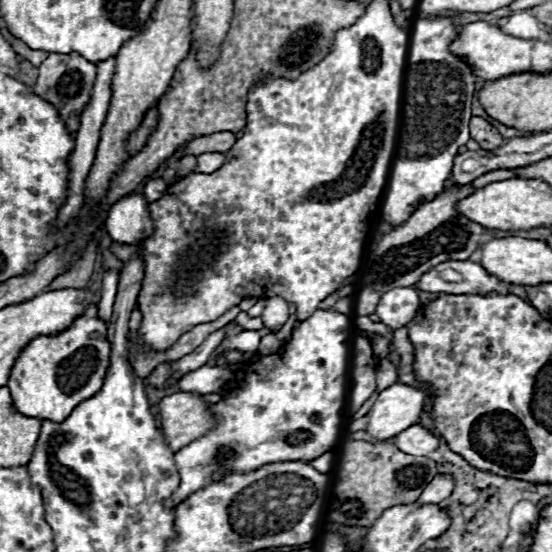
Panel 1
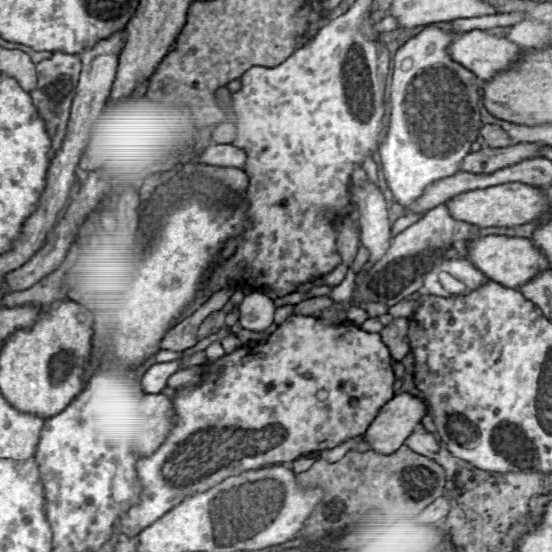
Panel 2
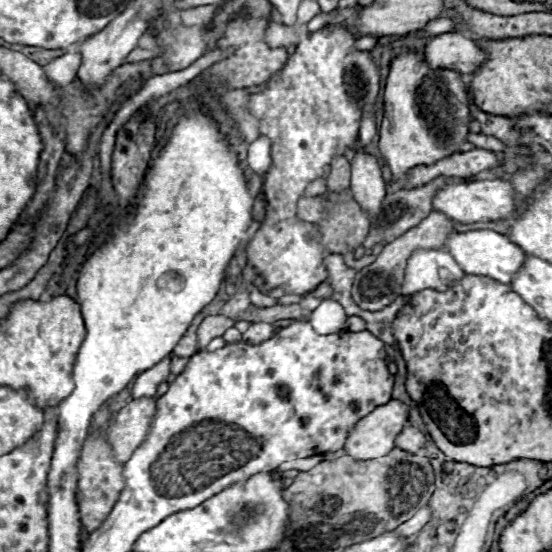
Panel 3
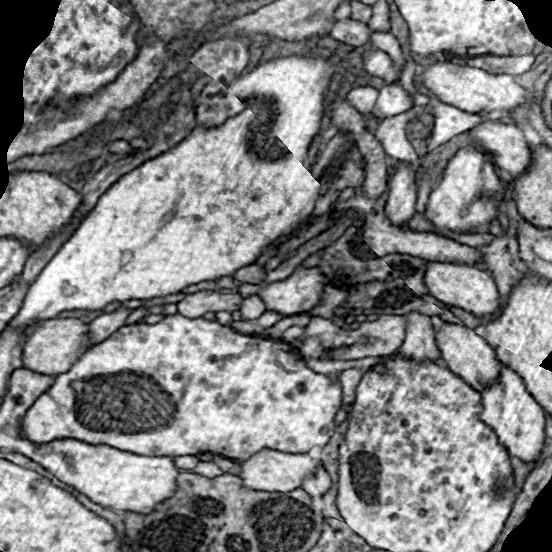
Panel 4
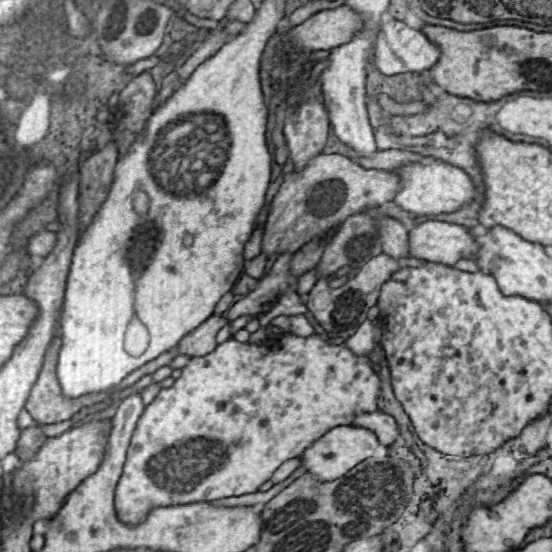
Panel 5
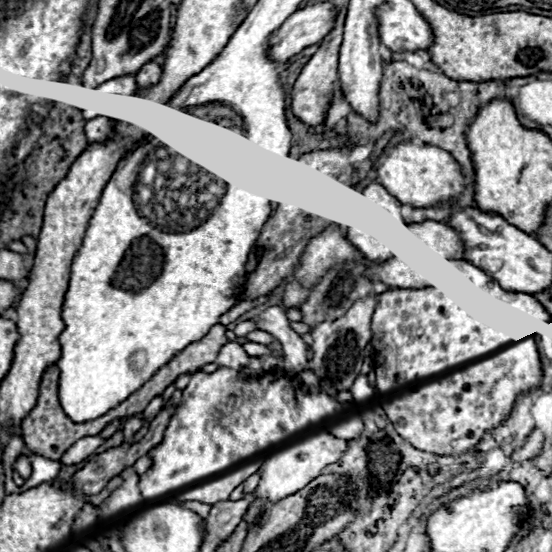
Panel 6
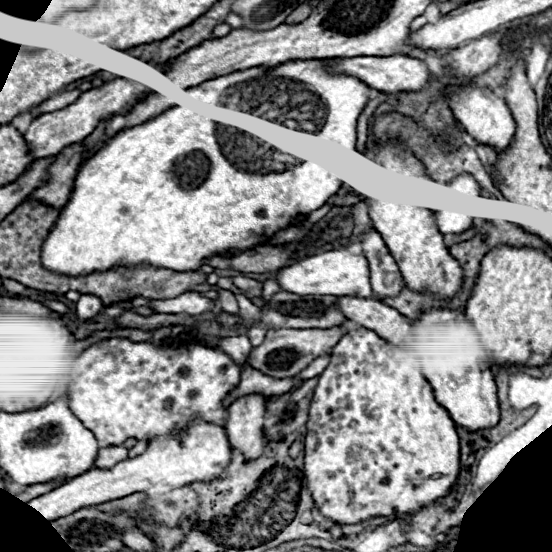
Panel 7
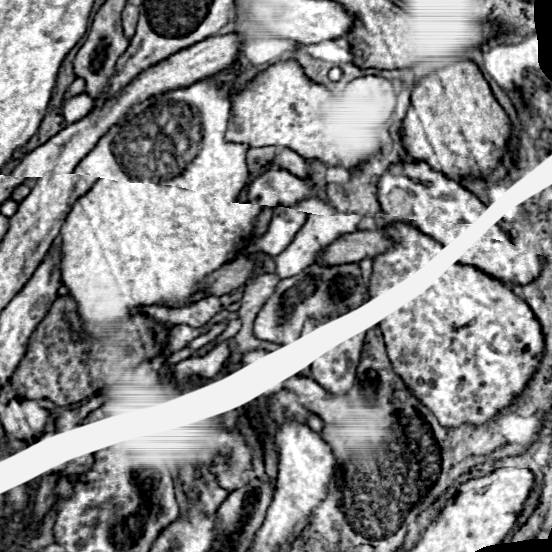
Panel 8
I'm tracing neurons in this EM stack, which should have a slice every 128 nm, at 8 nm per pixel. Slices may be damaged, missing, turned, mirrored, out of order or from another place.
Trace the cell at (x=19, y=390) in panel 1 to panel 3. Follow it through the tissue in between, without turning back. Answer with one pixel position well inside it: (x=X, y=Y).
(x=33, y=349)

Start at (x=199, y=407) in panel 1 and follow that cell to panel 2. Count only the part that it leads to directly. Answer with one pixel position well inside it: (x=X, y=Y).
(x=154, y=417)

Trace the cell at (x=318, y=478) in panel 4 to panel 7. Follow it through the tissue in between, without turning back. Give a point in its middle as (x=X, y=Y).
(x=244, y=427)

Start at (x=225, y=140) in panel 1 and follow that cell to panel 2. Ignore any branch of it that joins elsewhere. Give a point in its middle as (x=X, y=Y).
(x=224, y=134)

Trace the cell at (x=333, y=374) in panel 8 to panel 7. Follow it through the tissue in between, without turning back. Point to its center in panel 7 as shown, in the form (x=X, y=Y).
(x=285, y=353)

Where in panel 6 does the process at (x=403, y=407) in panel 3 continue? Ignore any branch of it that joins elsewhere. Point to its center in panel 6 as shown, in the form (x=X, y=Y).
(x=301, y=455)

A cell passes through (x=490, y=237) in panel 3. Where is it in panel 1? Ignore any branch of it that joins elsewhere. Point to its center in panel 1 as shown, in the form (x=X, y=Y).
(x=517, y=261)

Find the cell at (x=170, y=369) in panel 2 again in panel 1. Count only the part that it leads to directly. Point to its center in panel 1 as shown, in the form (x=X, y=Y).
(x=248, y=341)

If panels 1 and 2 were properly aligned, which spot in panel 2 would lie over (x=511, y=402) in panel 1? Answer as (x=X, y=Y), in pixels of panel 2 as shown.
(x=521, y=404)

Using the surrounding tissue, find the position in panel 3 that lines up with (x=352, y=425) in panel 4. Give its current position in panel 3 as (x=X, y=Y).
(x=401, y=366)

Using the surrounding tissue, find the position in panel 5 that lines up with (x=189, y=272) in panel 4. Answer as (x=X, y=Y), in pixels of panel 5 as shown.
(x=184, y=313)

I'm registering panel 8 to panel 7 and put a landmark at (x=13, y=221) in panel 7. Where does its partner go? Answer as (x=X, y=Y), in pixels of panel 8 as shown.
(x=32, y=359)

